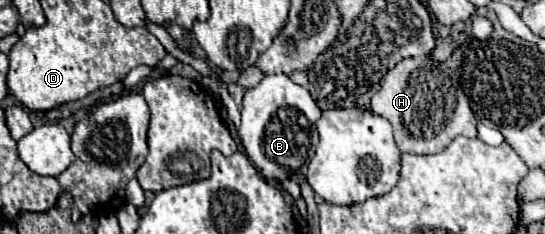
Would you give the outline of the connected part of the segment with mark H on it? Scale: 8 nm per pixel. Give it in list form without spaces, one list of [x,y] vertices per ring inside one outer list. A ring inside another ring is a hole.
[[[407,58],[401,60],[393,70],[389,70],[381,82],[381,90],[371,98],[371,110],[373,114],[383,116],[391,122],[399,150],[409,154],[437,154],[445,150],[447,144],[459,134],[467,138],[477,136],[477,128],[475,128],[477,118],[469,108],[463,88],[459,86],[459,78],[447,64],[433,62],[431,58]]]

